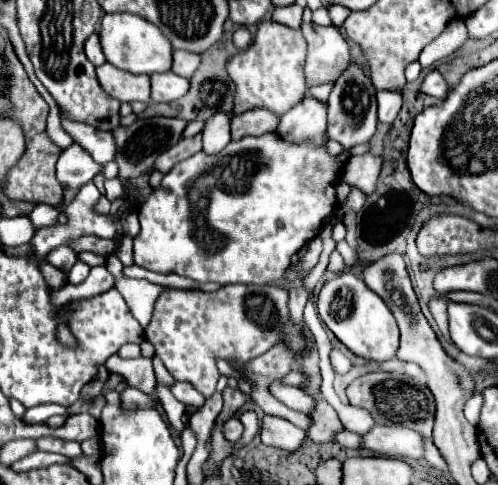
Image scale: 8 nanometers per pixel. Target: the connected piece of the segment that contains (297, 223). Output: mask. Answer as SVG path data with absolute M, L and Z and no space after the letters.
M275 132L229 142L213 156L197 152L173 166L159 188L155 188L141 204L141 230L133 240L133 262L151 272L179 274L223 286L235 282L275 284L291 264L291 256L313 240L325 224L325 218L335 212L335 182L339 180L345 162L345 156L327 154L325 146L315 148L311 142L293 146Z

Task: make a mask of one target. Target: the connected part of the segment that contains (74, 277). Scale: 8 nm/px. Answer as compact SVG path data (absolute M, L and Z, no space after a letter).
M77 260L75 266L73 266L73 268L69 270L69 274L67 274L67 276L69 276L69 282L71 282L71 284L79 284L79 282L83 282L83 280L87 278L89 270L91 270L91 268L89 268L83 260Z

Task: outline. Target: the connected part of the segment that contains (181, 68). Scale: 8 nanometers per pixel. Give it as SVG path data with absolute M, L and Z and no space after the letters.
M175 50L173 54L173 72L185 78L191 78L195 74L195 70L201 64L201 56L187 52L187 50Z

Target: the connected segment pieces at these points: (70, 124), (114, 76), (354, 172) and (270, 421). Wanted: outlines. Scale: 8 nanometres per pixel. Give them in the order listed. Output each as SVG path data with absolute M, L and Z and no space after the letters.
M59 108L59 114L61 114L63 128L67 128L67 134L71 134L73 142L83 146L95 162L107 164L109 160L115 158L115 140L111 132L95 130L93 126L87 126L85 122L75 122L61 108Z
M105 62L103 66L97 68L97 78L101 88L119 102L133 102L133 100L149 102L149 94L151 94L149 76L137 76Z
M373 154L351 156L347 162L347 170L343 170L343 180L347 184L361 188L365 194L371 194L377 188L379 170L381 170L381 156Z
M265 416L259 434L263 444L279 450L287 450L287 452L295 452L305 440L305 432L301 428L277 416Z

